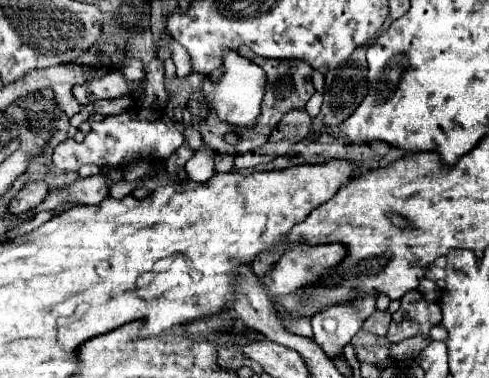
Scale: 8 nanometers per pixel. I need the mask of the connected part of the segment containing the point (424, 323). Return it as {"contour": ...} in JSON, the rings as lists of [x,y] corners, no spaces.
{"contour":[[[411,290],[402,297],[400,309],[392,315],[386,337],[394,343],[420,333],[430,337],[431,325],[440,323],[440,317],[440,307],[436,303],[428,303],[418,290]]]}

